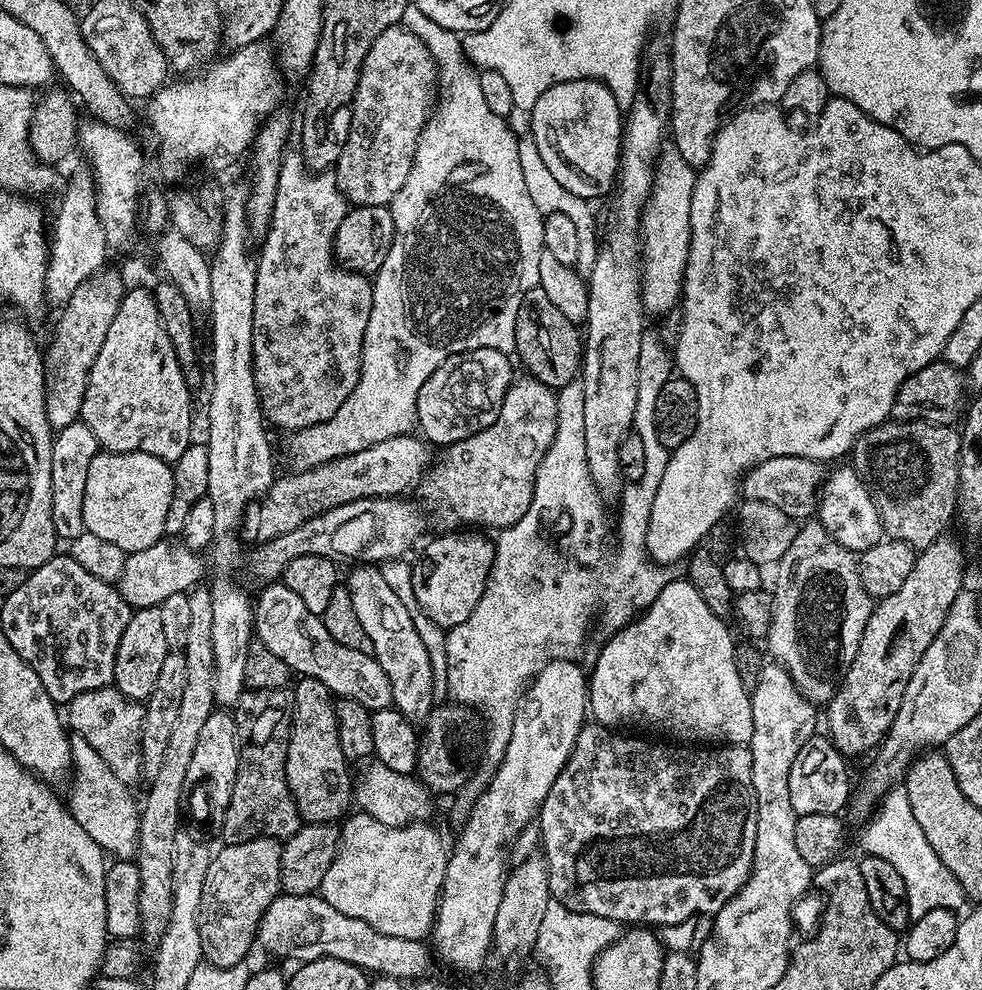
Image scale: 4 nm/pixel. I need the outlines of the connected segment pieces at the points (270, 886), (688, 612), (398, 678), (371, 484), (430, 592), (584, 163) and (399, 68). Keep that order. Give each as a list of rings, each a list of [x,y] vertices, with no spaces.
[[[254,838],[250,842],[242,842],[241,844],[224,844],[221,847],[221,852],[218,851],[213,855],[211,862],[209,863],[209,870],[206,871],[205,885],[202,887],[202,900],[201,900],[201,914],[200,914],[200,930],[201,930],[201,942],[204,947],[203,959],[207,963],[218,966],[219,968],[229,968],[235,964],[245,963],[248,951],[251,950],[252,944],[257,943],[256,928],[260,925],[260,919],[262,914],[266,914],[266,910],[270,906],[270,902],[274,897],[281,895],[282,889],[280,887],[280,863],[282,862],[282,844],[281,841],[274,838]]]
[[[673,578],[669,580],[668,585],[664,587],[662,590],[662,594],[658,594],[658,598],[654,598],[654,602],[649,608],[645,608],[643,613],[636,617],[635,620],[632,621],[631,624],[625,624],[623,628],[613,631],[611,633],[612,636],[608,641],[604,644],[604,649],[601,650],[600,653],[596,656],[596,665],[593,666],[592,672],[590,668],[590,679],[588,682],[588,706],[590,709],[590,716],[595,723],[603,724],[605,728],[611,728],[613,730],[640,730],[636,728],[644,727],[644,728],[661,728],[664,732],[673,732],[674,735],[677,736],[677,741],[680,742],[692,742],[688,740],[697,740],[696,744],[700,746],[748,746],[752,743],[752,731],[754,730],[754,718],[752,717],[752,698],[749,692],[749,689],[744,687],[744,683],[742,682],[742,678],[738,678],[738,666],[736,665],[736,649],[737,645],[735,643],[732,644],[732,636],[728,633],[728,628],[723,624],[722,621],[719,620],[717,609],[713,607],[713,605],[707,604],[706,601],[702,598],[702,594],[698,594],[698,590],[694,590],[694,586],[692,585],[692,581],[687,578]]]
[[[360,562],[353,568],[356,569],[349,574],[346,587],[350,598],[354,601],[354,614],[357,615],[362,630],[366,630],[366,635],[370,638],[371,655],[375,656],[382,670],[386,670],[386,678],[390,678],[393,705],[409,720],[423,722],[432,713],[434,707],[432,699],[434,670],[430,662],[430,654],[426,646],[422,646],[422,638],[418,630],[414,630],[414,622],[410,618],[410,613],[406,611],[402,598],[398,598],[398,594],[394,594],[394,589],[386,582],[383,567]]]
[[[405,434],[386,438],[349,456],[339,456],[318,468],[296,470],[293,476],[281,475],[274,480],[264,496],[245,509],[243,539],[248,542],[256,540],[257,545],[265,544],[267,540],[290,534],[290,530],[298,530],[302,522],[326,510],[334,510],[334,506],[375,496],[403,497],[407,488],[415,489],[423,480],[425,472],[434,460],[434,452],[432,456],[431,451],[433,452],[433,449],[419,435]]]
[[[448,530],[437,540],[432,540],[428,545],[423,545],[424,553],[420,556],[420,561],[415,561],[412,570],[412,581],[414,582],[414,598],[418,598],[418,606],[426,610],[426,614],[433,622],[442,629],[450,629],[466,622],[470,614],[474,614],[474,606],[482,598],[486,590],[486,582],[490,578],[492,563],[496,560],[496,546],[491,539],[487,540],[476,530]]]
[[[571,80],[570,82],[562,82],[558,86],[550,86],[550,90],[546,90],[546,94],[542,94],[542,98],[538,98],[538,102],[534,102],[530,113],[532,119],[532,129],[530,135],[534,142],[538,144],[539,153],[542,154],[543,161],[546,162],[547,169],[554,174],[554,178],[559,181],[561,186],[566,186],[571,194],[576,194],[578,198],[586,199],[591,202],[598,201],[599,196],[604,196],[613,191],[614,185],[618,180],[618,173],[621,169],[620,149],[622,141],[626,133],[626,120],[622,115],[622,110],[618,106],[618,102],[614,98],[614,94],[600,80]]]
[[[390,26],[374,40],[362,64],[350,105],[350,138],[334,169],[336,185],[352,206],[388,206],[406,186],[420,135],[438,96],[438,73],[430,50],[409,28]]]

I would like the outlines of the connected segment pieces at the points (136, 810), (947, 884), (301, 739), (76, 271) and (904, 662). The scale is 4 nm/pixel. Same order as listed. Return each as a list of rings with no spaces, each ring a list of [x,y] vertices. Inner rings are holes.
[[[73,735],[72,741],[72,762],[70,771],[70,785],[72,793],[66,796],[68,811],[98,842],[98,846],[103,848],[109,857],[116,860],[132,860],[136,854],[138,846],[138,830],[140,829],[140,808],[138,800],[131,796],[129,785],[123,784],[118,778],[114,778],[114,773],[110,771],[110,766],[102,762],[102,758],[86,738]]]
[[[903,787],[889,788],[872,814],[872,821],[865,826],[864,833],[860,836],[860,844],[867,855],[886,858],[886,862],[890,862],[890,866],[898,870],[902,882],[906,882],[906,898],[912,921],[922,918],[922,914],[930,914],[930,910],[960,910],[966,904],[962,886],[958,878],[954,878],[954,874],[946,870],[946,866],[942,866],[942,858],[934,854],[930,842],[926,842],[926,834],[922,834],[922,826],[918,826],[914,819],[914,810],[910,810],[910,802]]]
[[[309,676],[297,679],[291,693],[292,725],[286,750],[286,782],[300,811],[301,821],[331,824],[349,811],[348,803],[350,806],[354,800],[354,776],[348,773],[350,762],[342,754],[342,742],[338,740],[336,700],[318,678]]]
[[[91,171],[76,172],[67,181],[59,197],[60,209],[56,212],[56,225],[50,228],[50,255],[48,274],[44,290],[49,301],[58,306],[67,304],[68,299],[80,286],[105,267],[104,259],[110,252],[102,222],[96,209],[97,187]]]
[[[942,535],[923,549],[900,589],[873,607],[866,630],[862,630],[862,642],[858,642],[858,654],[826,705],[827,735],[845,757],[853,758],[859,752],[875,749],[888,735],[898,706],[902,706],[902,694],[906,694],[914,666],[918,666],[938,630],[942,630],[954,598],[965,587],[964,554],[950,537]]]

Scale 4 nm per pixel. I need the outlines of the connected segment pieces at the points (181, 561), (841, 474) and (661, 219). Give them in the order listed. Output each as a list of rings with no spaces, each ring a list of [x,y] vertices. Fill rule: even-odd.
[[[165,538],[146,546],[146,550],[127,553],[124,561],[124,573],[118,582],[120,596],[133,608],[154,608],[170,594],[191,592],[206,576],[206,560],[201,553],[184,544],[180,538]]]
[[[851,466],[836,468],[833,472],[831,469],[827,473],[818,497],[818,523],[853,554],[870,550],[870,546],[878,546],[878,542],[886,536],[872,489]]]
[[[668,146],[661,151],[654,169],[652,178],[652,192],[648,195],[648,203],[644,205],[644,219],[640,222],[642,233],[642,298],[644,311],[649,317],[664,316],[672,307],[677,307],[684,288],[684,275],[690,254],[690,198],[694,198],[697,169],[691,168],[678,154],[676,149]]]

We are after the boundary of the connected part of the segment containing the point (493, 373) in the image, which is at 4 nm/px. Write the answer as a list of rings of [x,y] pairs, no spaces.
[[[479,348],[442,362],[442,366],[426,378],[426,386],[422,386],[418,394],[416,422],[423,439],[432,446],[447,446],[486,430],[486,426],[498,418],[514,379],[508,360],[511,360],[509,353]]]

